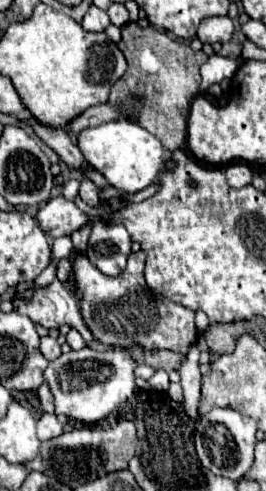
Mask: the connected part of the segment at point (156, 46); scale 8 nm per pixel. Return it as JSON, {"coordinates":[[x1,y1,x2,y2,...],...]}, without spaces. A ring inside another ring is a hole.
{"coordinates":[[129,24,123,28,123,38,117,44,117,48,123,52,123,56,127,60,127,72,123,78,119,78,111,86,113,102,117,102,117,98,129,98,129,94,133,94,133,90,137,90,137,94,145,96,145,106,141,108,137,122,143,128,147,128,153,136,157,136,169,152,179,150,185,144,189,108,191,108,191,102,197,96,197,90,201,84,199,68,201,68,201,64,207,62,209,56,203,50,195,52,189,46,185,46,183,42,171,40,167,34,157,32,153,26,139,28,137,24],[145,50,151,50,153,54,161,56,159,70,153,74,145,72,139,66,139,54]]}

